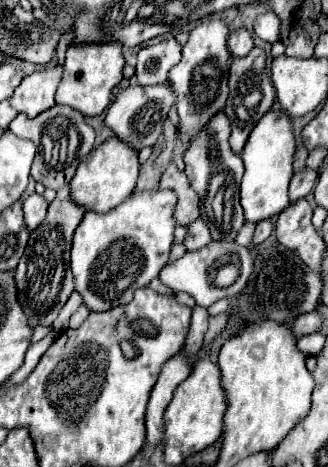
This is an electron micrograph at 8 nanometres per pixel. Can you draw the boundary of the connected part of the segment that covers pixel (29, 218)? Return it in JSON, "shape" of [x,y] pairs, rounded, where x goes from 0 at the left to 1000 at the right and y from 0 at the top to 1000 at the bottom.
{"shape":[[[91,415],[73,433],[73,475],[85,484],[85,493],[104,493],[134,467],[140,467],[140,450],[146,450],[146,433],[134,428],[134,420],[122,415]]]}

